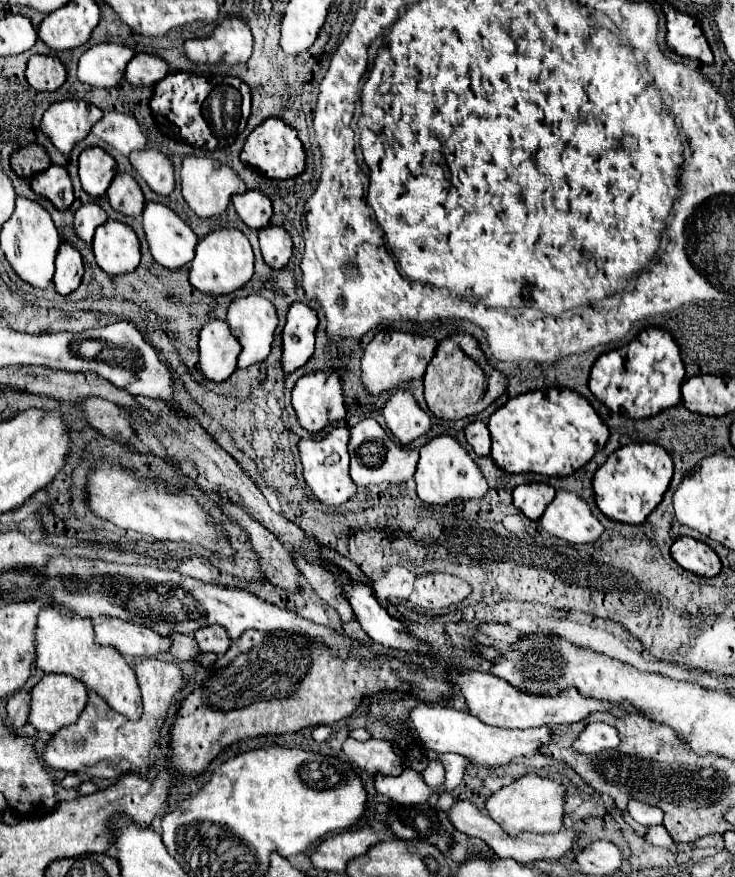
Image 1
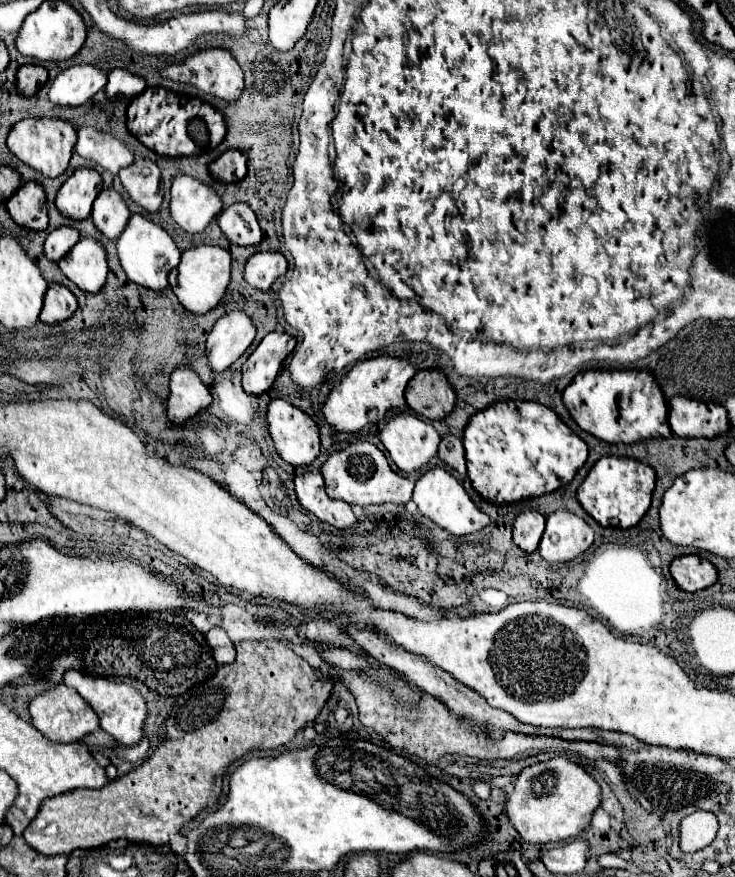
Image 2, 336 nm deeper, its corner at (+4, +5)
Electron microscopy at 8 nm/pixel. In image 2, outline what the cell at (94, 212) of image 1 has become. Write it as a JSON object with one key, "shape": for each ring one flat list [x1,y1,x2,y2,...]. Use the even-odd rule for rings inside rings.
{"shape":[[61,226,47,236,43,244,43,254,45,258,59,262,75,246,75,242,79,242,79,232,71,226]]}

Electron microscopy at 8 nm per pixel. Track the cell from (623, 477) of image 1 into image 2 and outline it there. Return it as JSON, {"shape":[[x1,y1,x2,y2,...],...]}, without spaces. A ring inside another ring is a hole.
{"shape":[[601,458,583,484,577,490,577,500,587,514,591,514,601,526,609,526,611,518,619,518,623,528,633,528,651,506,651,492,655,486,655,470,635,458]]}

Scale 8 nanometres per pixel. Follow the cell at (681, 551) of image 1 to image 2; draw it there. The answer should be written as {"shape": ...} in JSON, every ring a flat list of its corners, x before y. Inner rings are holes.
{"shape":[[695,554,675,558,671,562,671,576,677,588,683,592,697,592,717,582,715,566,709,560,699,558]]}

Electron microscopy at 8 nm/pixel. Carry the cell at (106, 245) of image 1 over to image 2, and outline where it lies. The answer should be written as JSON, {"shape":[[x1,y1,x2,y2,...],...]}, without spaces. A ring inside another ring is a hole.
{"shape":[[81,238,63,260,59,260,61,272,83,292,99,292,105,284,109,266,103,246,95,238]]}

